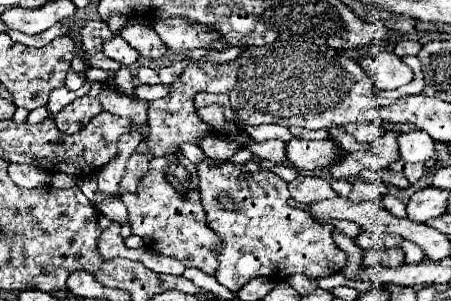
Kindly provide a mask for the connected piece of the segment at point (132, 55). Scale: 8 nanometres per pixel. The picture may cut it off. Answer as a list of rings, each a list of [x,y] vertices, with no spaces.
[[[113,37],[103,43],[103,53],[115,61],[121,61],[123,65],[133,65],[139,57],[139,53],[121,37]]]

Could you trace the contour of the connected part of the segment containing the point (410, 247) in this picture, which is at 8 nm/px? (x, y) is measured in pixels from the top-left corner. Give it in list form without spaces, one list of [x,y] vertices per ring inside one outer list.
[[[411,241],[403,243],[403,251],[405,251],[405,265],[417,265],[417,263],[421,263],[425,259],[423,251]]]

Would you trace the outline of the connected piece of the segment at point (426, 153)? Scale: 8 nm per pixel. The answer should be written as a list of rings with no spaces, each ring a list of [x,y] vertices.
[[[413,129],[409,133],[399,133],[397,143],[399,143],[401,159],[409,161],[409,163],[417,163],[417,161],[423,163],[435,155],[433,139],[421,129]]]

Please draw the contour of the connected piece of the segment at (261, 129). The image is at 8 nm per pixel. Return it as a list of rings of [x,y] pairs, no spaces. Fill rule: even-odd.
[[[255,125],[255,127],[245,127],[245,131],[257,143],[263,143],[263,141],[269,141],[269,139],[291,141],[291,133],[285,127],[279,127],[279,125]]]

